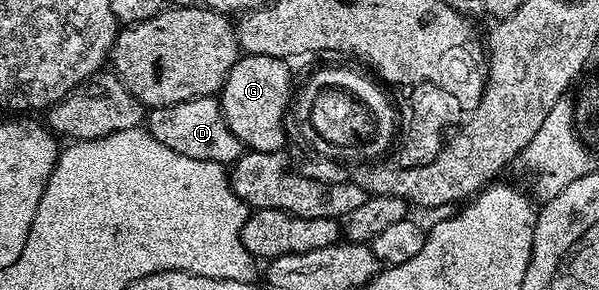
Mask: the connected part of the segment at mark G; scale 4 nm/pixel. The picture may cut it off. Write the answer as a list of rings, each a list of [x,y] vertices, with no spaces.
[[[245,54],[237,59],[219,91],[221,111],[235,136],[249,150],[281,152],[285,146],[285,109],[290,109],[293,74],[284,58]]]

